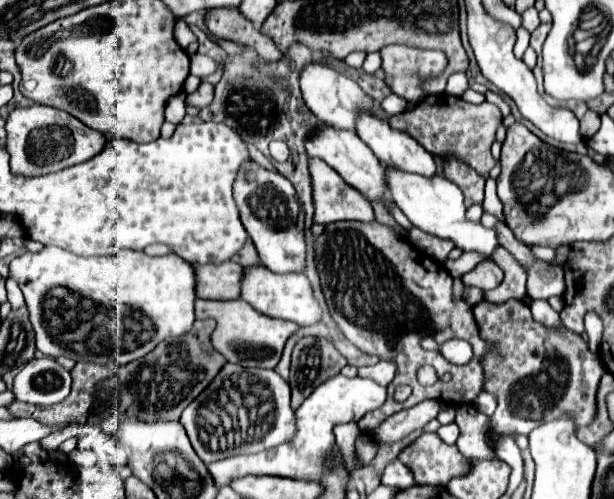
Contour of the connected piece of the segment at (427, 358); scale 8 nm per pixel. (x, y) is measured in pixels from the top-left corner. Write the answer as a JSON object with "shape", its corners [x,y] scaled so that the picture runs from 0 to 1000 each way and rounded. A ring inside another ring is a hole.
{"shape":[[[541,445],[531,453],[531,465],[515,477],[511,497],[537,629],[560,673],[596,709],[612,709],[622,721],[648,725],[645,758],[632,774],[632,802],[619,822],[599,826],[583,846],[586,872],[580,880],[580,902],[594,936],[616,902],[603,880],[603,862],[609,862],[642,826],[668,818],[697,798],[736,814],[769,810],[775,794],[788,786],[792,749],[785,721],[805,701],[805,689],[782,677],[765,609],[756,601],[739,601],[739,561],[726,537],[707,517],[694,513],[687,501],[674,497],[664,481],[645,473],[632,453],[616,445]],[[691,673],[704,673],[710,685],[756,677],[772,697],[772,721],[762,733],[739,733],[723,721],[717,705],[691,701],[684,689]],[[691,729],[700,729],[713,749],[713,762],[704,774],[687,774],[681,766],[681,737]],[[726,745],[736,749],[733,766],[720,766]],[[651,770],[671,778],[671,794],[661,806],[642,802],[642,782]]]}

